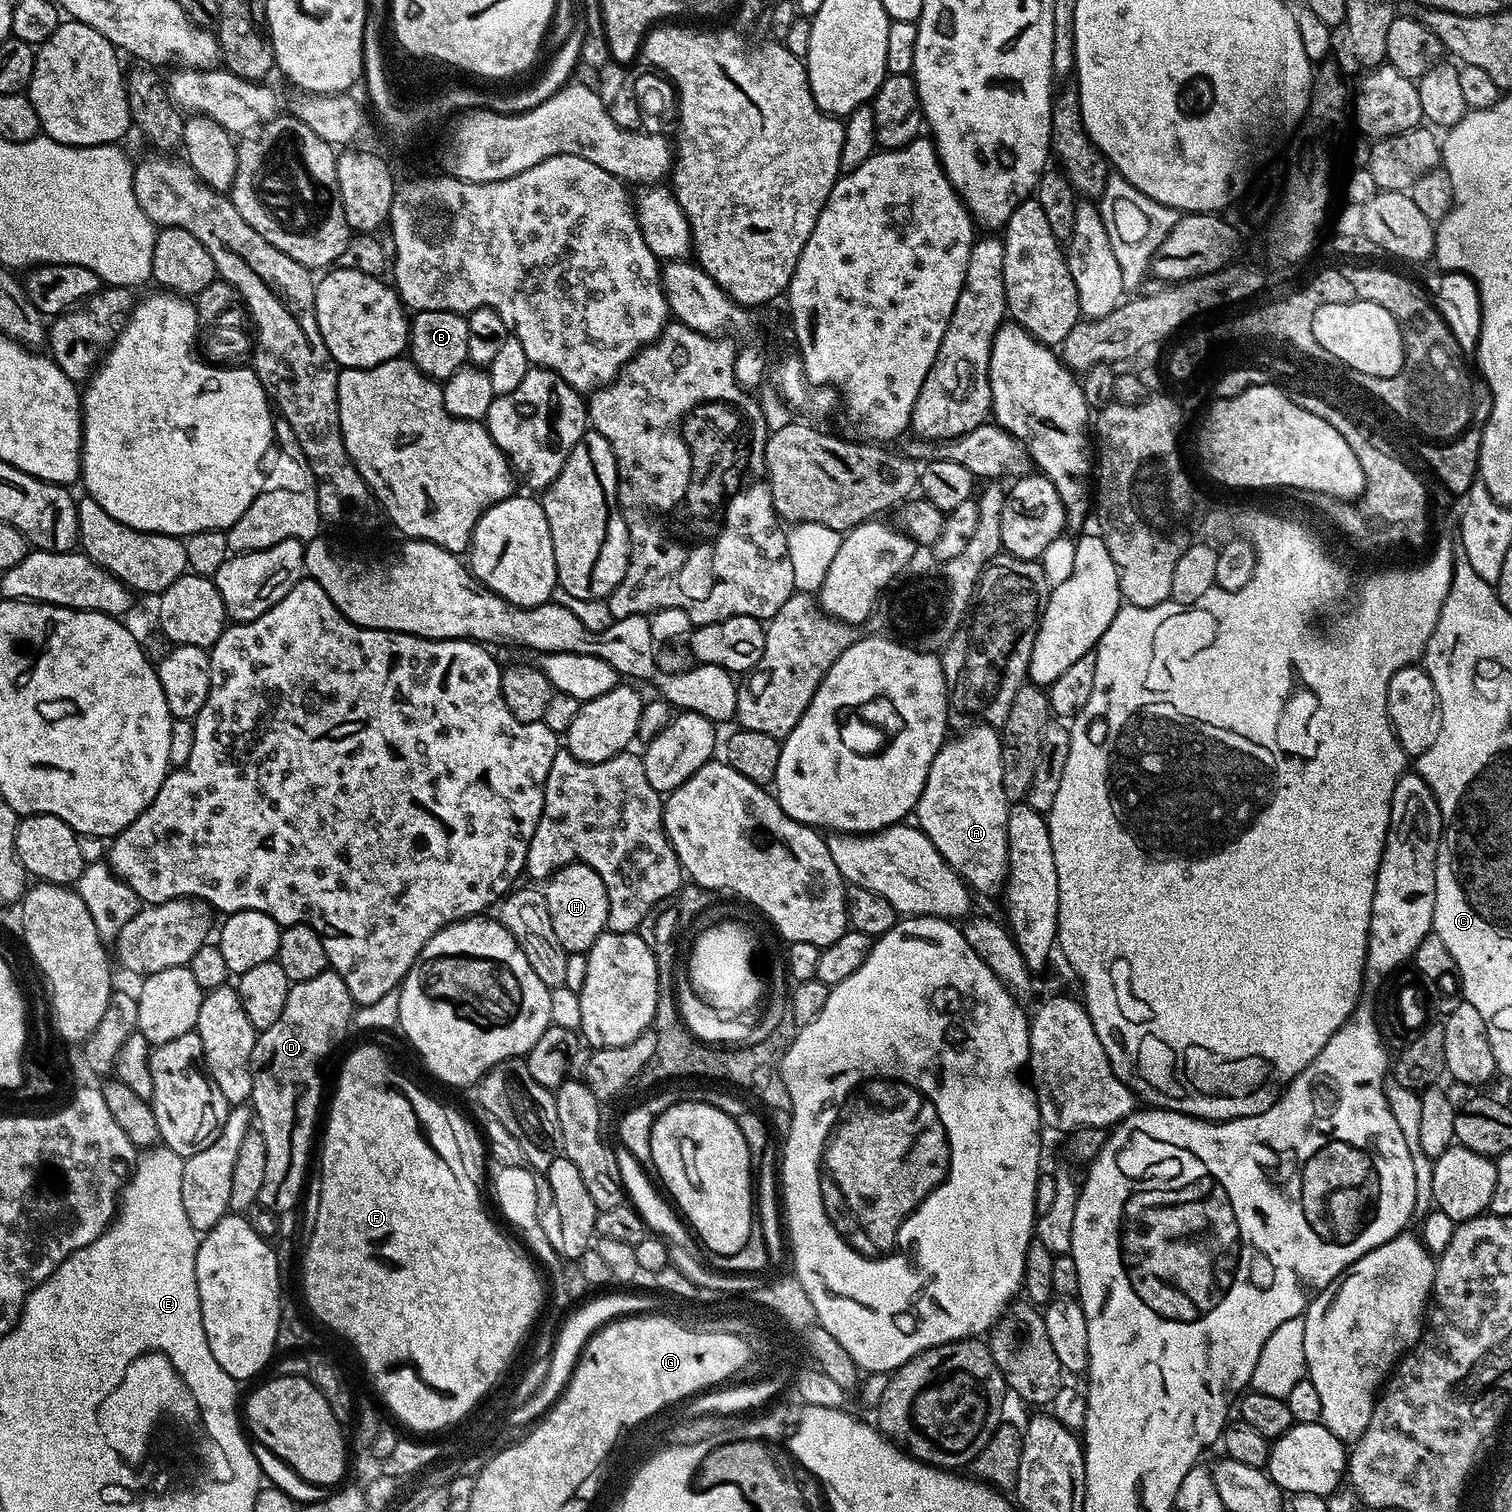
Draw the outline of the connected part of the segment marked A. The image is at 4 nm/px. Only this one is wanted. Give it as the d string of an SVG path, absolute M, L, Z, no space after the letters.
M972 726L961 736L945 739L928 771L926 786L914 809L915 823L934 842L944 859L969 889L1001 891L1008 874L1008 810L1010 802L1002 786L1002 736L992 726Z

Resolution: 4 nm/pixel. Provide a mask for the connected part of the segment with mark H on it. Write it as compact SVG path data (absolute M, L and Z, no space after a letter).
M567 864L545 883L542 891L558 942L561 942L569 953L587 953L607 929L609 896L602 878L592 867L585 864Z

